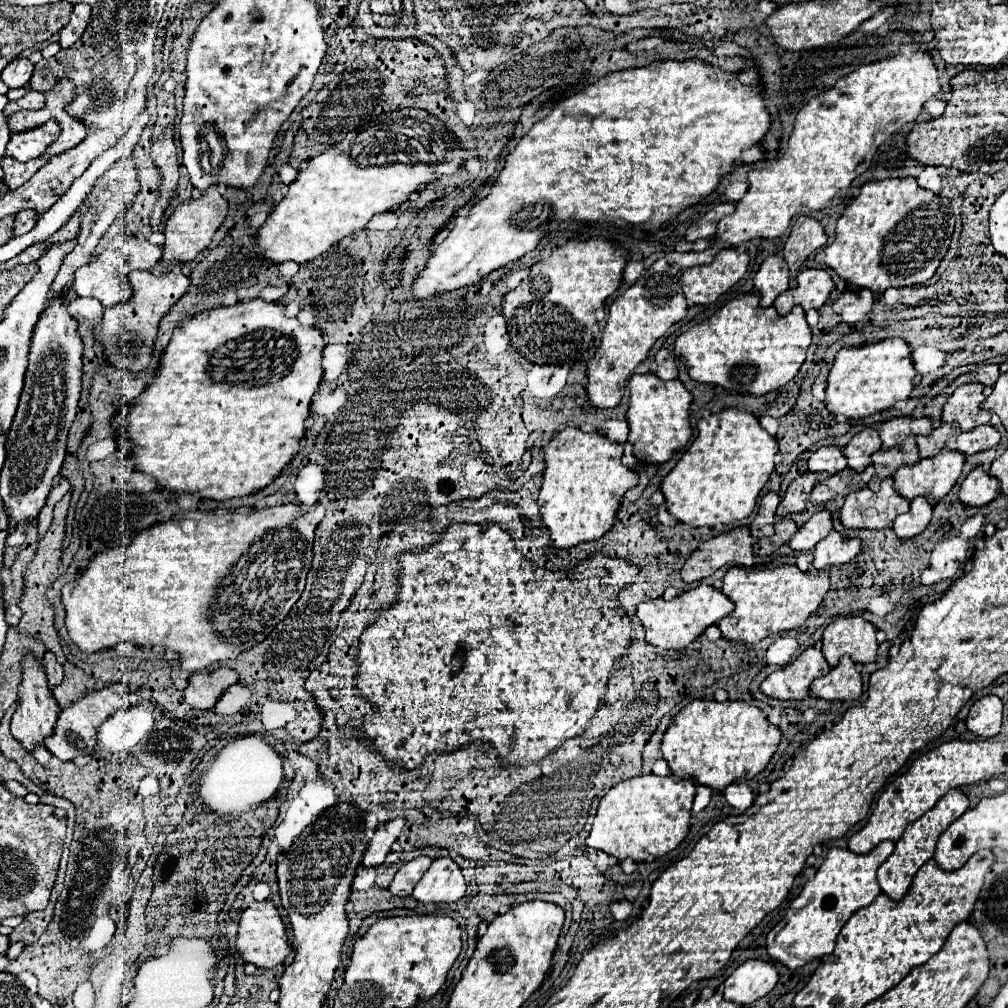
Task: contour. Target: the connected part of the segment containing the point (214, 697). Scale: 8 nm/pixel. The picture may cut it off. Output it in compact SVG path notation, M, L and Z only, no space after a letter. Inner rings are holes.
M215 668L195 672L189 678L189 686L183 692L183 700L199 710L209 710L215 706L219 696L231 686L237 684L239 676L231 668Z

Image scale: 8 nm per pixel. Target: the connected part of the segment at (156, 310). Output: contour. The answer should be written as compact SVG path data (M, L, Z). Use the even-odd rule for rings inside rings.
M181 266L171 268L169 272L155 276L145 270L135 270L129 276L133 286L133 296L125 304L107 308L101 322L101 346L103 356L109 364L119 370L141 372L147 370L153 360L153 346L159 330L161 318L171 310L171 306L187 292L189 278L181 272Z

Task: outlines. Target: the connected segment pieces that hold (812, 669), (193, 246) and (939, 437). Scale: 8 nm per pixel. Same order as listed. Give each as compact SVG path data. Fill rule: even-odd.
M807 648L795 662L769 674L761 684L761 692L777 700L805 700L809 696L811 682L825 676L829 670L831 666L823 652L819 648Z
M211 186L205 194L201 194L199 198L191 198L187 202L183 202L175 212L173 216L165 222L165 246L163 246L163 262L167 264L187 264L187 262L193 262L197 258L197 254L201 250L205 250L215 232L219 230L219 226L223 224L225 216L227 216L227 200L219 194L217 186Z
M941 424L931 432L931 436L917 436L917 448L921 458L931 458L939 454L945 448L945 442L949 436L955 436L959 432L957 424Z

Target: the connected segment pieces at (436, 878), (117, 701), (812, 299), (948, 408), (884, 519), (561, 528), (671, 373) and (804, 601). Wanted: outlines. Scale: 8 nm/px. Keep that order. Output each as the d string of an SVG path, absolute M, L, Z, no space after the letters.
M437 858L415 886L413 898L423 904L449 904L463 898L465 888L461 868L451 858Z
M117 682L111 686L105 686L101 690L95 690L87 696L83 696L81 700L77 700L75 704L71 704L71 708L61 710L57 724L55 724L55 734L51 738L45 740L45 748L57 756L63 762L71 762L75 756L79 754L91 754L93 748L97 746L97 728L115 712L127 708L129 702L129 684L125 682Z
M803 268L797 274L797 282L799 286L795 290L787 290L783 292L777 300L775 300L775 308L779 314L789 314L793 306L803 306L805 310L815 308L819 310L827 298L829 292L833 290L833 282L831 276L825 270L811 270L811 268Z
M965 384L959 386L953 396L947 400L941 420L957 422L963 432L971 432L973 428L989 422L989 412L981 408L989 390L981 384Z
M885 478L879 492L863 488L845 496L841 524L845 528L883 530L903 512L909 512L909 502L901 500L893 488L893 480Z
M567 426L549 442L549 446L545 448L547 470L543 474L543 486L539 492L539 508L543 522L551 532L551 542L555 544L555 548L573 548L581 542L597 540L611 530L623 494L637 484L637 474L621 464L621 456L623 456L621 444L611 442L599 432L581 432L575 426Z
M661 348L655 356L655 362L657 362L657 376L661 380L675 380L677 378L677 364L675 364L675 358L669 354L669 350Z
M779 566L773 570L729 568L723 576L723 594L733 600L735 610L717 626L725 640L757 644L759 640L799 628L821 604L829 590L829 572L801 572L797 566Z

